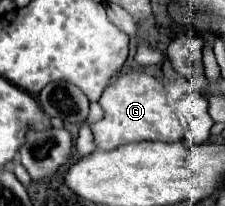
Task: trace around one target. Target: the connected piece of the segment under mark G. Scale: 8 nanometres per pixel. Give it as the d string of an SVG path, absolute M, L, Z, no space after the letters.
M128 72L120 76L114 84L106 86L100 104L104 108L104 118L90 126L98 150L112 150L120 144L138 142L138 140L178 142L184 138L184 128L180 126L176 110L170 106L166 98L162 82L150 74Z

